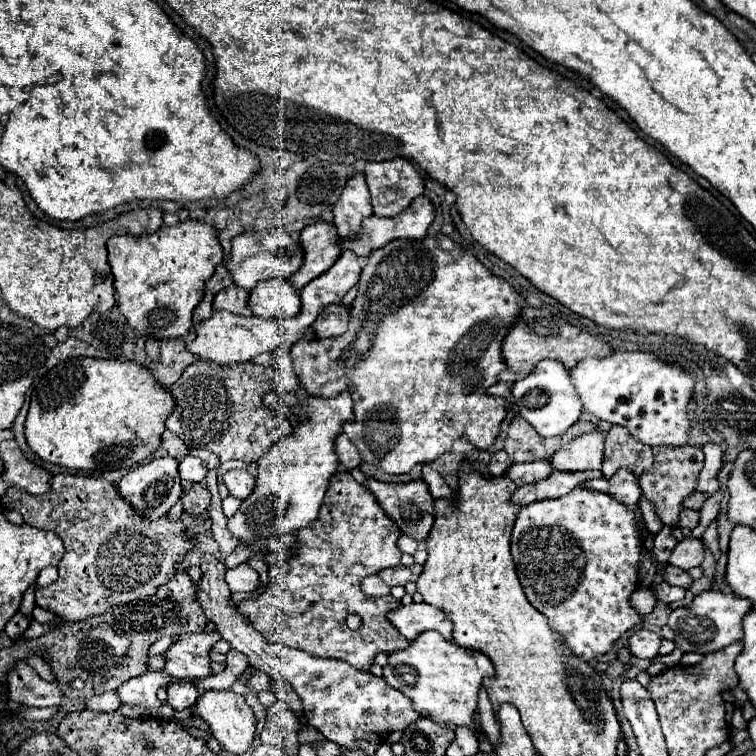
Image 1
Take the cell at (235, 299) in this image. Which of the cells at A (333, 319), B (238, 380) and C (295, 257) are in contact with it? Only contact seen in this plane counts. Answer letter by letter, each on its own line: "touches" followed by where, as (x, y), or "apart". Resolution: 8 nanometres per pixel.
A: apart
B: apart
C: touches (241, 287)

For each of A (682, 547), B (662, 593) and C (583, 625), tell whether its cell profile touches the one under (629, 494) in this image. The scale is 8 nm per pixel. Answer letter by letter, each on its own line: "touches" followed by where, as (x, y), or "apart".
A: apart
B: apart
C: touches (611, 497)

